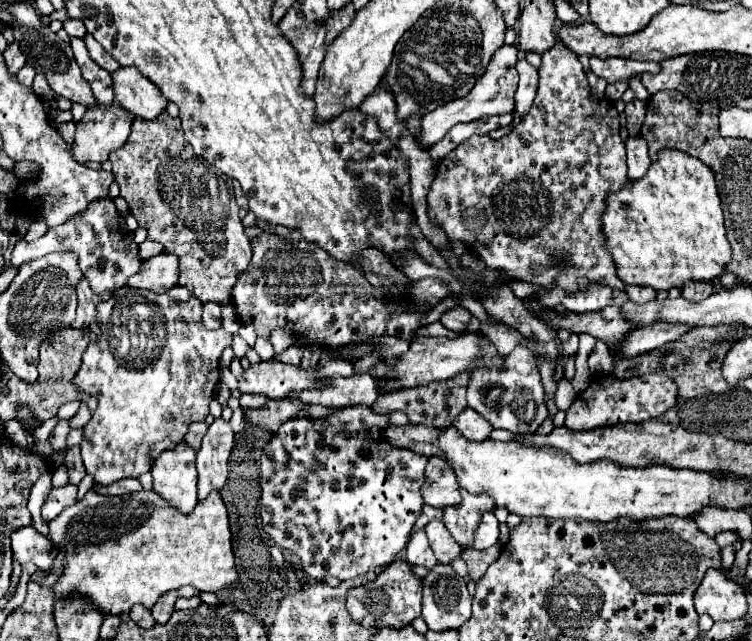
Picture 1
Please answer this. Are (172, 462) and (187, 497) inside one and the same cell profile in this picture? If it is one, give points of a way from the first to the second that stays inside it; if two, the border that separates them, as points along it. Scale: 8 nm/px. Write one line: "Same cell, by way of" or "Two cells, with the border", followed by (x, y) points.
Same cell, by way of (181, 479)

